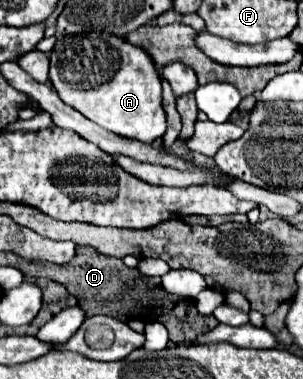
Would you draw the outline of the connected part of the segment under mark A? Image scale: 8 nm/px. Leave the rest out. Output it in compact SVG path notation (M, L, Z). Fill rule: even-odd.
M74 34L58 38L50 54L50 82L62 102L68 102L68 106L78 110L82 116L118 136L152 144L166 132L166 112L162 108L160 74L144 48L130 44L120 36L102 38L92 34Z

